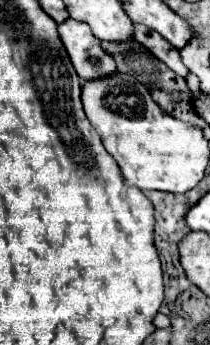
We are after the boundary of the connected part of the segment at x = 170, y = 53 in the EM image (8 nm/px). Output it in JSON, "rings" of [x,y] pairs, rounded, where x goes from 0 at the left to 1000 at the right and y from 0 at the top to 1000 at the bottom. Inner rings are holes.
{"rings":[[[638,70],[638,116],[667,122],[686,139],[705,139],[762,180],[781,180],[810,203],[829,203],[867,226],[895,214],[895,197],[867,186],[848,145],[829,133],[810,133],[752,93],[733,93],[676,70]]]}

